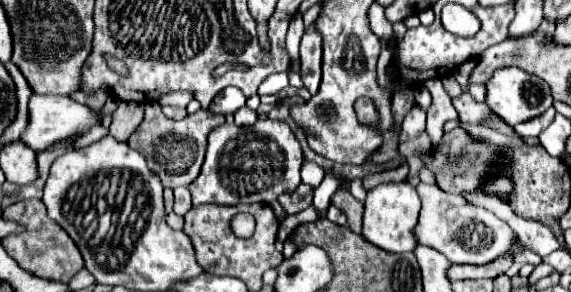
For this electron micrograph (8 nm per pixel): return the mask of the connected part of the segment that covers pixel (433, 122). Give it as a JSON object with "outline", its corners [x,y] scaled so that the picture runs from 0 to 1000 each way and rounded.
{"outline":[[[751,277],[744,284],[744,298],[755,312],[758,325],[758,353],[755,366],[746,377],[746,452],[755,469],[755,497],[758,510],[769,510],[769,483],[776,469],[776,421],[786,414],[786,408],[804,408],[804,387],[797,380],[797,366],[790,360],[790,339],[786,325],[776,312],[776,291],[772,277],[765,284],[755,284]]]}

